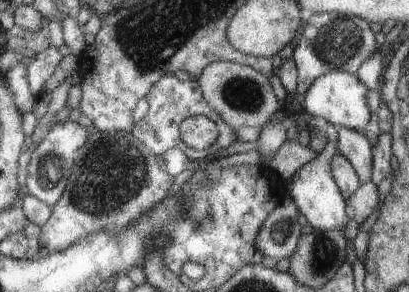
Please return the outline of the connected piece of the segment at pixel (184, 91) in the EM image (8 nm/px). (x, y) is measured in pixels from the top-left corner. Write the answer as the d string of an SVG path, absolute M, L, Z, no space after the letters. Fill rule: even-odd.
M168 74L168 76L164 76L162 80L158 80L156 86L148 92L146 102L148 102L150 110L148 110L148 114L132 128L132 134L134 134L138 140L142 140L142 144L144 144L156 158L162 158L162 154L166 154L168 150L178 148L178 150L182 150L190 160L202 162L204 158L208 158L208 156L216 154L218 150L228 148L228 146L232 146L232 144L236 144L236 142L240 140L238 130L236 130L236 128L230 128L226 122L222 122L222 118L206 104L204 94L202 94L202 90L200 90L198 78L190 78L190 80L184 80L184 82L182 82L182 80L176 78L174 74ZM194 116L206 116L206 118L210 118L212 122L218 124L218 128L220 128L220 138L216 140L214 146L210 146L210 148L206 148L206 150L192 150L192 148L188 148L188 146L182 142L182 122L188 120L188 118L194 118Z

